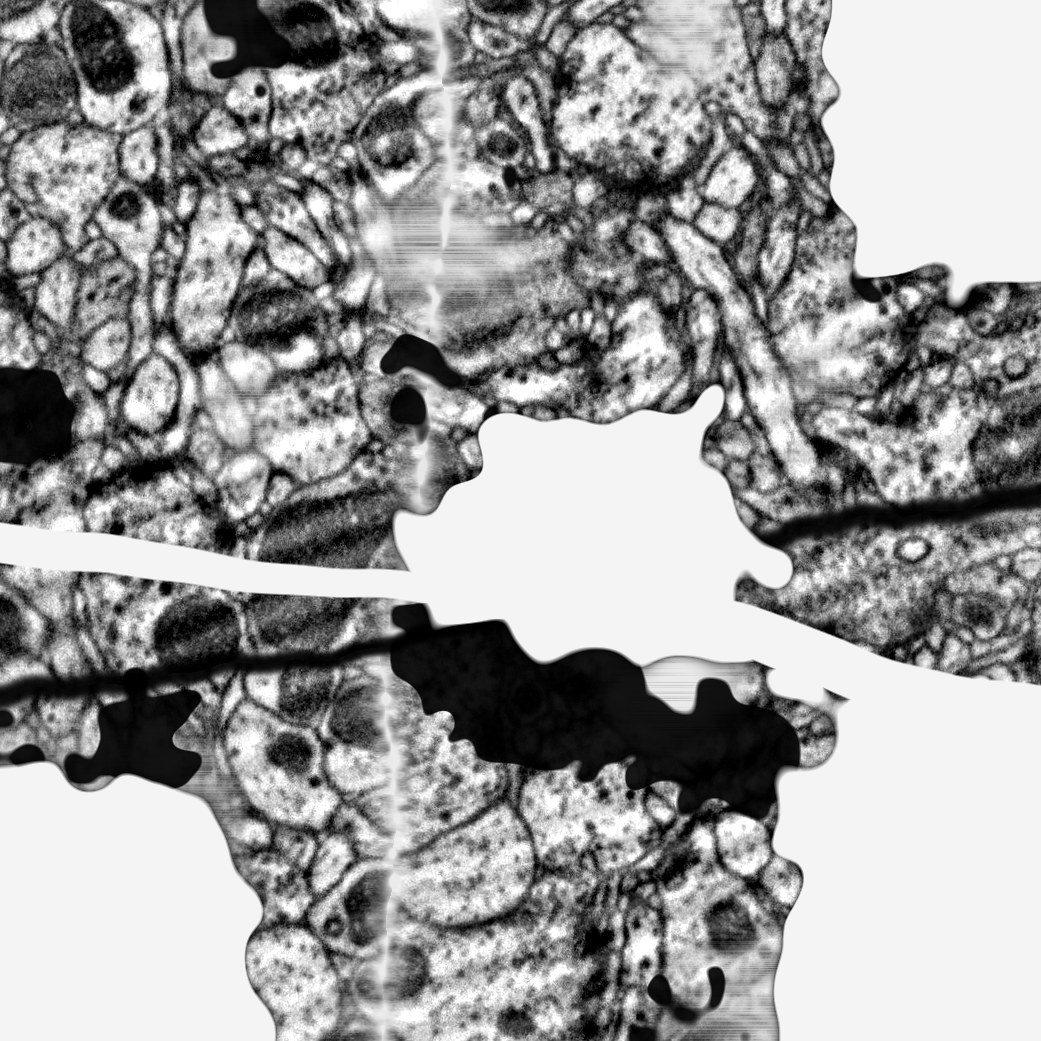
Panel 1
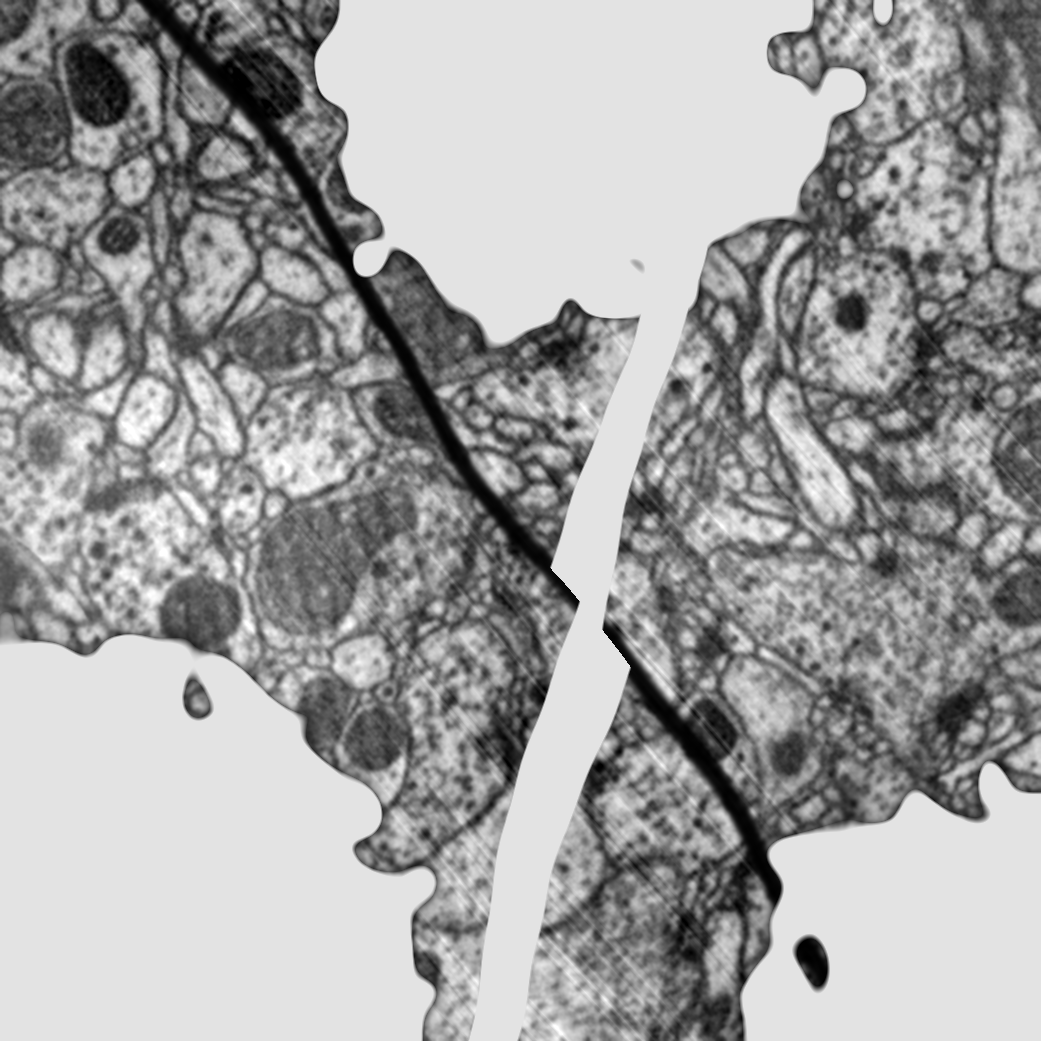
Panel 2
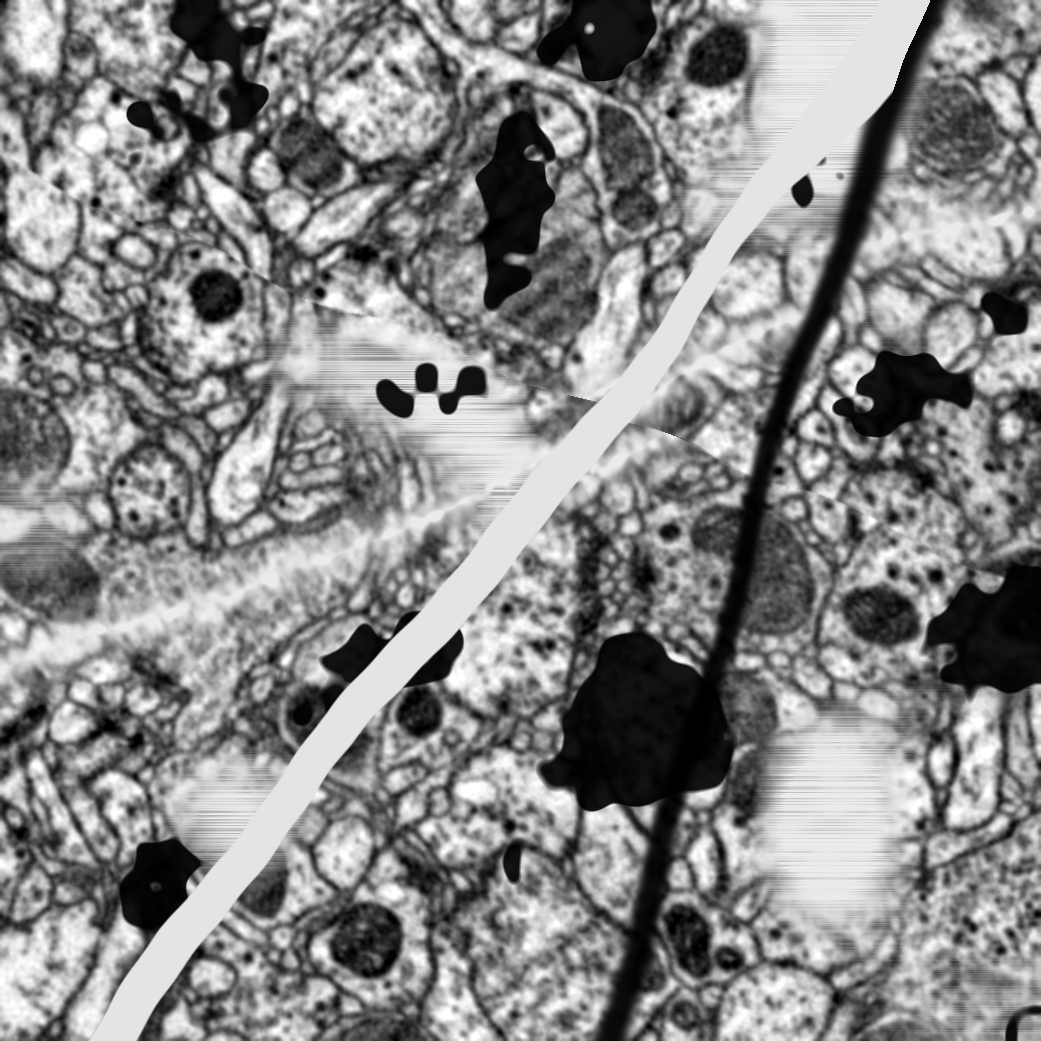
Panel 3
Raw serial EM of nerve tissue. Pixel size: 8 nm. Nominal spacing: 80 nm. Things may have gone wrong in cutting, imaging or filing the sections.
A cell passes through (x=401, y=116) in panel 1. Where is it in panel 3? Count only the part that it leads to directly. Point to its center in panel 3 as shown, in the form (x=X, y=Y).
(x=626, y=165)

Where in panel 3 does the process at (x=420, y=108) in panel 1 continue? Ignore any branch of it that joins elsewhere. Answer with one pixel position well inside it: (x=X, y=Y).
(x=561, y=131)

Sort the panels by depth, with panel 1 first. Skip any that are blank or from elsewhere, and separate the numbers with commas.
1, 2, 3

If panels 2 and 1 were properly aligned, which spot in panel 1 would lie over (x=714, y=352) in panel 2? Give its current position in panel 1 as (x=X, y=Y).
(x=698, y=335)

